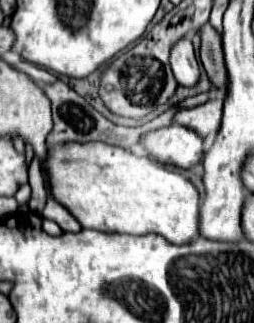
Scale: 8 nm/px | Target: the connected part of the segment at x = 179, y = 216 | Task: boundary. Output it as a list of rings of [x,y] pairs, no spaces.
[[[59,144],[59,148],[47,148],[47,160],[41,162],[41,170],[49,178],[51,196],[65,206],[83,228],[135,236],[155,232],[173,244],[187,244],[199,236],[199,192],[179,172],[167,170],[149,158],[139,158],[109,144]]]

